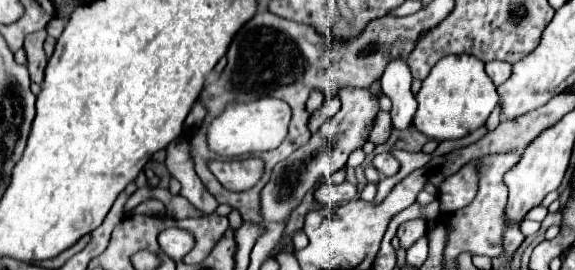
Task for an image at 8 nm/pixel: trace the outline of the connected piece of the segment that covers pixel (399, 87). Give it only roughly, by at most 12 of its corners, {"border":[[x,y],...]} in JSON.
{"border":[[393,59],[381,91],[393,101],[393,127],[409,129],[417,111],[411,71]]}

